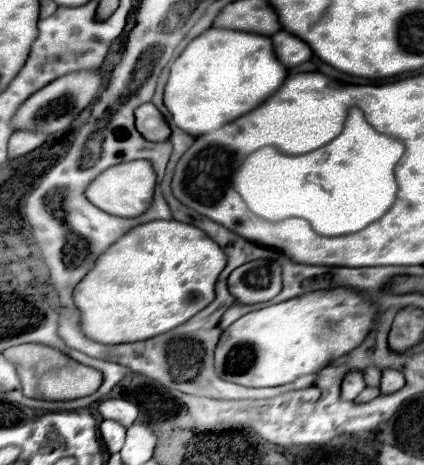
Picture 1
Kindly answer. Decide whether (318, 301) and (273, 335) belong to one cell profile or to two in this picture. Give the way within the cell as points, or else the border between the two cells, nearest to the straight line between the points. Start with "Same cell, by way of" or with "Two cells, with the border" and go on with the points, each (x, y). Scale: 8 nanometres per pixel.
Same cell, by way of (295, 317)

